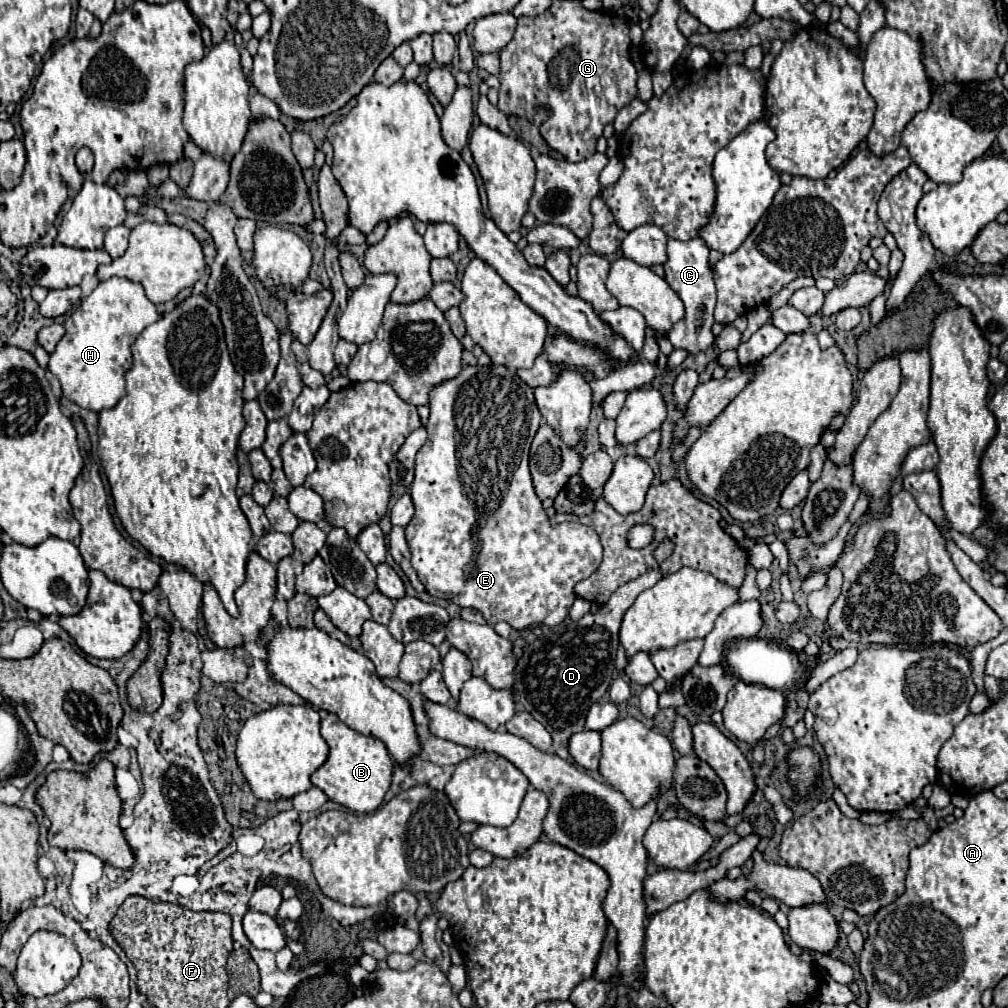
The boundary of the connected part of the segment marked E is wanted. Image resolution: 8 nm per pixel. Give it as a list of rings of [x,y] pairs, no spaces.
[[[463,365],[461,373],[457,377],[447,379],[447,381],[433,387],[433,391],[429,395],[429,407],[431,407],[431,415],[429,415],[429,421],[425,427],[429,433],[429,439],[417,453],[415,481],[411,483],[411,497],[413,497],[413,505],[415,505],[415,515],[413,515],[411,523],[405,527],[407,543],[411,549],[411,565],[417,571],[419,581],[425,585],[427,593],[433,599],[435,597],[437,599],[449,599],[449,601],[457,603],[459,607],[473,607],[473,609],[481,611],[481,615],[487,619],[489,625],[505,621],[511,625],[513,631],[523,631],[523,629],[529,629],[533,625],[549,625],[549,627],[559,625],[561,621],[565,621],[565,617],[569,615],[569,611],[573,607],[575,583],[589,577],[599,567],[603,551],[601,551],[599,537],[591,527],[581,525],[581,523],[551,525],[545,511],[543,511],[541,499],[535,495],[527,457],[529,457],[529,447],[531,447],[533,435],[541,425],[541,413],[535,405],[533,389],[525,381],[521,381],[517,375],[513,375],[513,381],[503,381],[501,377],[493,375],[489,367]]]

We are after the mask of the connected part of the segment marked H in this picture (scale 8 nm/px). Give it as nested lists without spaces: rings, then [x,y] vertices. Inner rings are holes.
[[[111,277],[85,297],[65,321],[65,335],[51,353],[49,371],[57,375],[63,395],[79,407],[99,413],[113,407],[125,395],[125,371],[131,367],[131,343],[161,315],[143,291],[143,285]]]

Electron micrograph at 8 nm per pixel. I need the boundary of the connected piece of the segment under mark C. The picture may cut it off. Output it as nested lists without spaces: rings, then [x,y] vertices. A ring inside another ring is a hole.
[[[699,237],[689,239],[689,241],[669,239],[667,255],[669,255],[669,261],[663,265],[665,279],[685,305],[685,317],[679,323],[675,323],[675,327],[671,327],[669,341],[673,343],[675,349],[683,349],[689,355],[697,355],[697,353],[707,351],[715,341],[715,335],[711,331],[715,325],[715,319],[713,319],[715,281],[713,281],[713,271],[709,265],[709,247]]]

